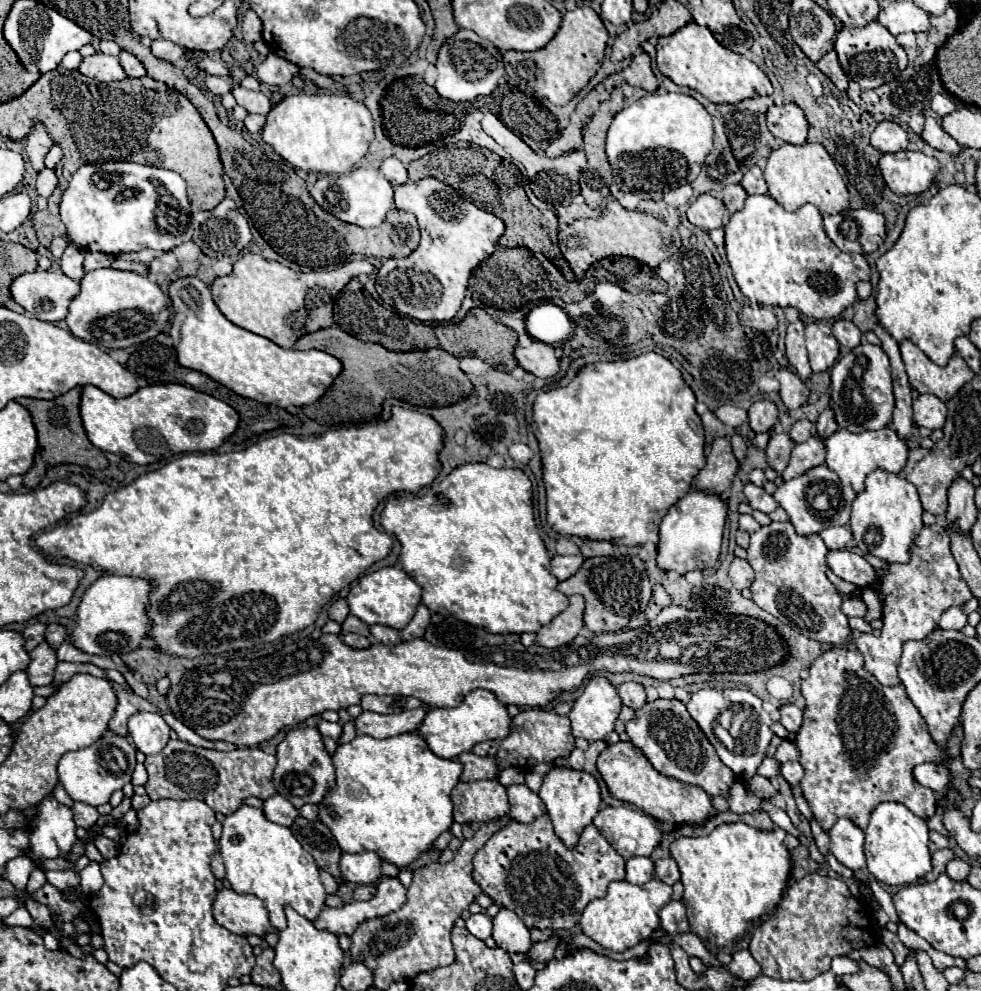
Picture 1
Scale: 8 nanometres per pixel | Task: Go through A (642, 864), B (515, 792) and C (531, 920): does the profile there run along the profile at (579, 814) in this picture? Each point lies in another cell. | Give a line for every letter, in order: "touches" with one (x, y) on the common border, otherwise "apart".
A: apart
B: touches (542, 802)
C: touches (559, 837)

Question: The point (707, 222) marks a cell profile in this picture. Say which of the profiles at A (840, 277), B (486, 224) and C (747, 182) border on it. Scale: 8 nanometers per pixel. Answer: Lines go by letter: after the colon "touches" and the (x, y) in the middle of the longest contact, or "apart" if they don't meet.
A: touches (726, 221)
B: apart
C: apart

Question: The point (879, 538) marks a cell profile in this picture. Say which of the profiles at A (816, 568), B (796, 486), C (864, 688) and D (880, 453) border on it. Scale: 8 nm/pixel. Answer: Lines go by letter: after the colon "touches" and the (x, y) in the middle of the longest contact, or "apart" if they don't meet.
A: apart
B: touches (850, 508)
C: apart
D: touches (874, 471)

